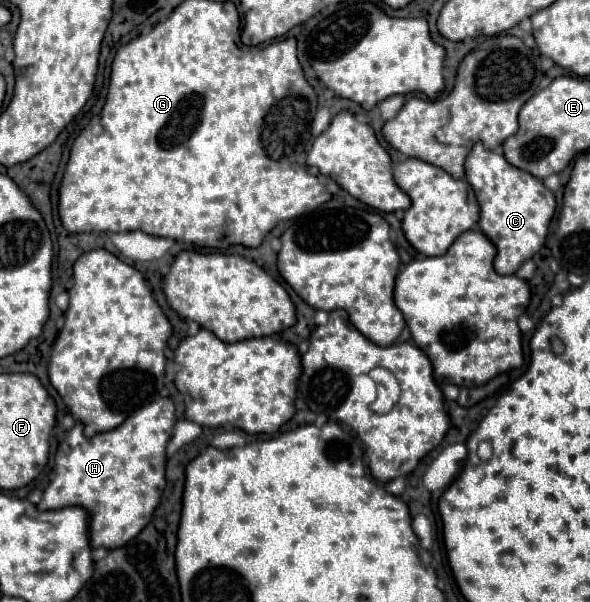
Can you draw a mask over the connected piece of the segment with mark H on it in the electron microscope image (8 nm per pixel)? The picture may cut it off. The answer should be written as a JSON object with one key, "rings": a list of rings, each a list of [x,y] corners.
{"rings":[[[167,397],[141,407],[131,417],[127,417],[119,427],[105,433],[97,433],[91,439],[85,439],[83,425],[75,423],[55,451],[57,475],[43,491],[43,497],[37,509],[53,511],[53,509],[65,509],[65,507],[83,507],[89,515],[91,547],[93,549],[123,547],[123,543],[133,539],[149,523],[151,513],[161,499],[161,491],[165,487],[165,447],[171,437],[173,423],[175,423],[175,405]]]}

